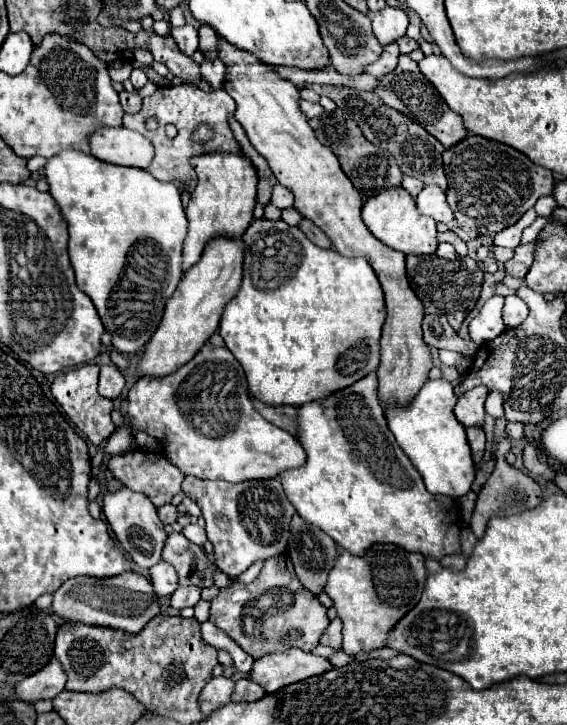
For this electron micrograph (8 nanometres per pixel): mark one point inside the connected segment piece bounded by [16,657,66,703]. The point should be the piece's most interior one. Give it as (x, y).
(45, 684)

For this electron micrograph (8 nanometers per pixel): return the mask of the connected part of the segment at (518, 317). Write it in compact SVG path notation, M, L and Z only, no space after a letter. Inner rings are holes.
M509 295L504 299L503 321L507 328L516 328L528 316L528 307L517 295Z

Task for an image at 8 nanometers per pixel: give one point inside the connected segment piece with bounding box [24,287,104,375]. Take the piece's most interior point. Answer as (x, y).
(79, 343)

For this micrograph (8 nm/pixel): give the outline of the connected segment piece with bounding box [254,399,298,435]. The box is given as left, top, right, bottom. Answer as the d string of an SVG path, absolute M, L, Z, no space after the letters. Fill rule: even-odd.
M254 399L254 407L256 407L256 411L266 421L274 423L276 427L280 427L280 429L284 429L284 431L288 431L292 435L298 433L298 425L296 425L296 421L298 421L298 409L296 407L290 407L290 405L278 405L278 407L274 407L274 405L260 403L258 399Z

